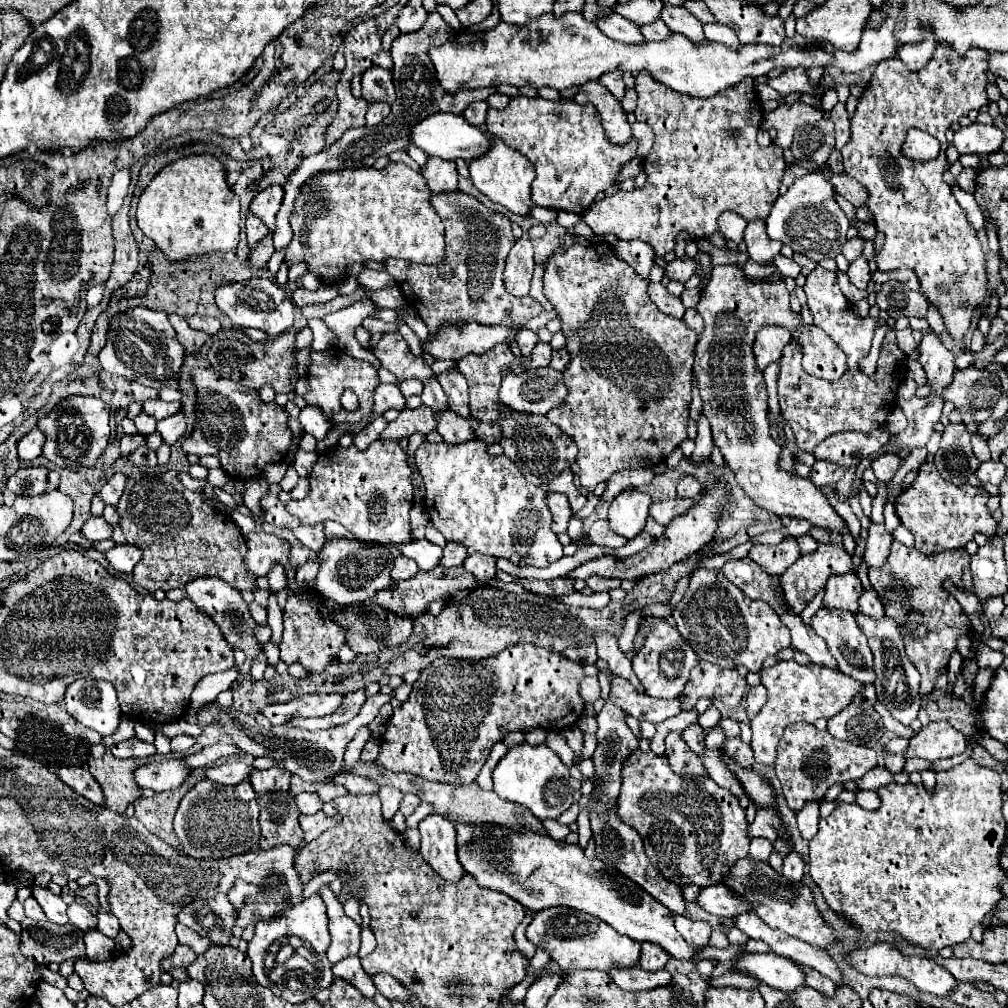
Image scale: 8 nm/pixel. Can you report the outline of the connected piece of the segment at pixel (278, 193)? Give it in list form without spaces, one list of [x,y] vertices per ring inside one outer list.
[[[272,185],[272,187],[260,191],[260,193],[254,197],[252,205],[250,205],[250,211],[252,211],[256,217],[260,217],[262,223],[266,223],[272,233],[276,231],[274,223],[276,223],[276,213],[278,213],[278,209],[280,209],[280,205],[282,205],[282,197],[284,197],[282,187],[280,187],[280,185]]]

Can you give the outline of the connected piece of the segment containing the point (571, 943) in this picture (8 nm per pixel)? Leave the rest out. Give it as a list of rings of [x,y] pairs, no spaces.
[[[552,907],[552,909],[544,909],[544,911],[536,913],[532,923],[528,925],[526,935],[534,945],[542,943],[546,947],[546,951],[550,953],[550,959],[556,961],[568,973],[572,973],[576,969],[600,969],[600,971],[610,971],[612,967],[628,969],[640,961],[640,943],[628,939],[626,935],[620,935],[618,931],[612,931],[612,927],[608,927],[608,923],[604,923],[602,919],[584,915],[584,911],[572,911],[570,907]]]

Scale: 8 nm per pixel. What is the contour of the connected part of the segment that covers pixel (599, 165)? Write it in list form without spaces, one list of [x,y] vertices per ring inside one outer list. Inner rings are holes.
[[[526,95],[512,97],[512,101],[504,109],[488,109],[486,117],[486,131],[494,135],[496,139],[504,141],[510,149],[516,149],[522,153],[536,169],[536,179],[532,183],[532,201],[534,205],[540,207],[550,207],[550,209],[562,209],[562,211],[572,211],[582,215],[592,203],[594,197],[600,191],[606,191],[608,187],[618,185],[618,173],[620,169],[636,157],[636,139],[632,139],[624,147],[616,147],[608,143],[600,115],[592,105],[578,105],[576,101],[548,101],[542,97],[530,99]]]

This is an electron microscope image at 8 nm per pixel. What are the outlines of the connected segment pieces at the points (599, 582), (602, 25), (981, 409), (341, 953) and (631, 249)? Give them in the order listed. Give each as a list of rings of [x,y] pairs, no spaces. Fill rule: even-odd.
[[[588,577],[586,579],[586,585],[592,589],[592,591],[612,591],[612,589],[618,589],[620,587],[620,581],[618,579],[604,579],[604,577]]]
[[[610,13],[608,17],[600,17],[596,23],[598,23],[600,31],[604,31],[608,37],[612,37],[616,41],[624,41],[630,45],[646,41],[644,35],[640,35],[640,25],[636,25],[628,19],[622,19],[616,13]]]
[[[976,367],[954,371],[954,381],[944,393],[944,397],[960,411],[964,423],[986,421],[1000,395],[1002,385],[998,375]]]
[[[328,885],[320,889],[320,895],[328,907],[328,929],[332,935],[332,943],[326,951],[330,963],[338,963],[350,955],[356,955],[360,949],[360,925],[356,925],[346,913],[342,903],[330,891]]]
[[[618,241],[612,245],[614,251],[624,259],[628,265],[636,269],[640,277],[648,277],[652,265],[654,265],[654,251],[650,251],[648,243],[642,241]]]

